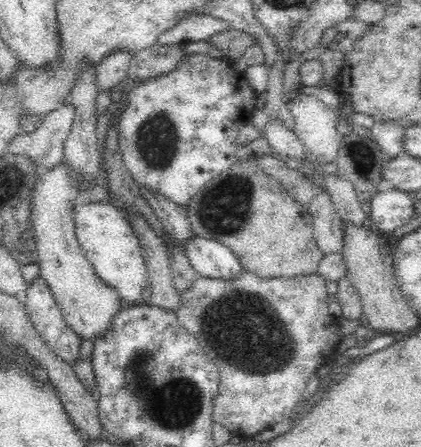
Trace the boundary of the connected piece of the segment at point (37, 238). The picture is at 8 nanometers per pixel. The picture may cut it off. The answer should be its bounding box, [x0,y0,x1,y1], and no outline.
[30,162,126,340]

